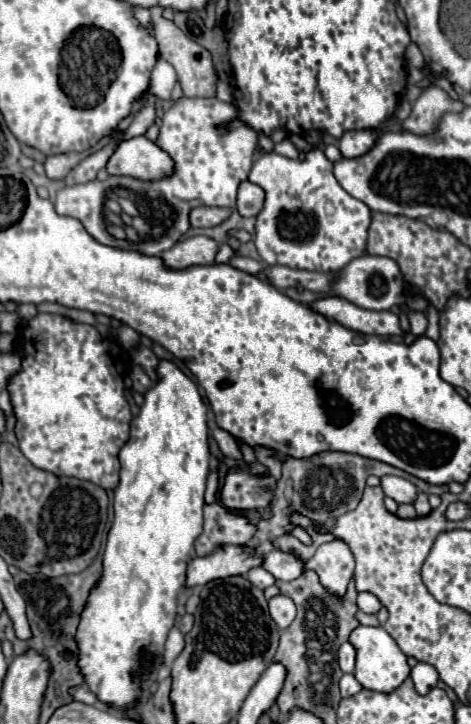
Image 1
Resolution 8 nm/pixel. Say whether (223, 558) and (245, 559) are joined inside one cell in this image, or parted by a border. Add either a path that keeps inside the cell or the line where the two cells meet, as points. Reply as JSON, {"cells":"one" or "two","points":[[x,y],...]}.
{"cells":"one","points":[[234,561]]}

